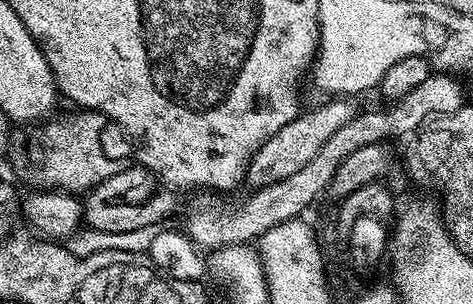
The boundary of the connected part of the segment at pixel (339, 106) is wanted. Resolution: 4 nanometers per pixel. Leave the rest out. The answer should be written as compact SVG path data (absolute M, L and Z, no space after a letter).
M329 98L326 104L321 104L318 108L313 108L310 112L302 111L283 130L271 134L263 146L251 158L249 168L245 172L245 180L250 189L262 188L269 186L271 182L283 182L283 178L288 178L290 174L296 174L315 154L319 154L319 146L331 138L331 134L339 131L339 126L351 122L351 118L357 115L358 105L352 104L349 98Z

